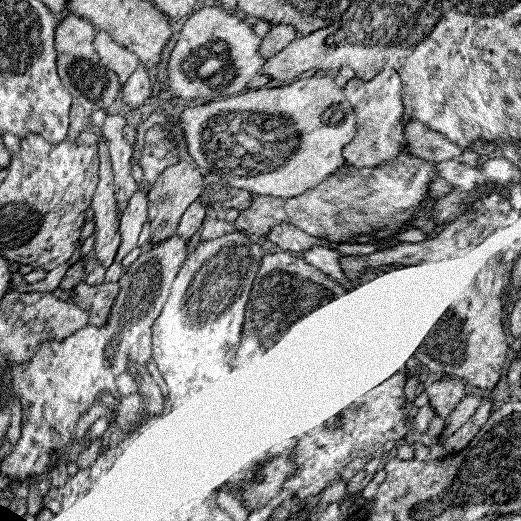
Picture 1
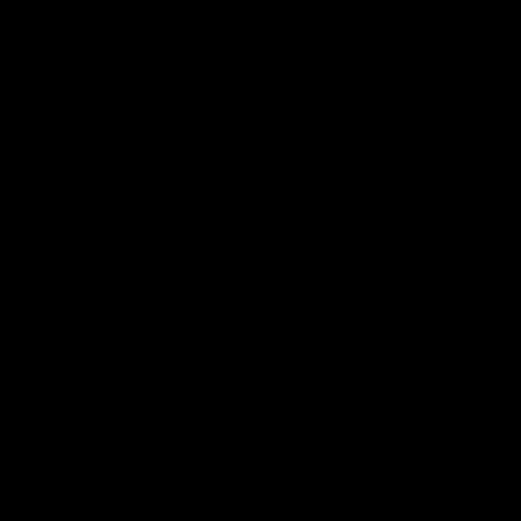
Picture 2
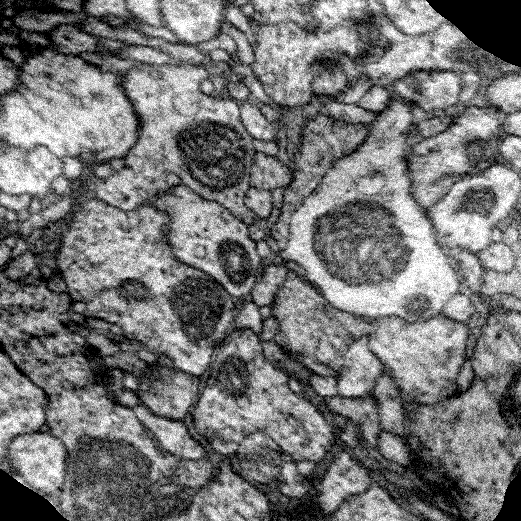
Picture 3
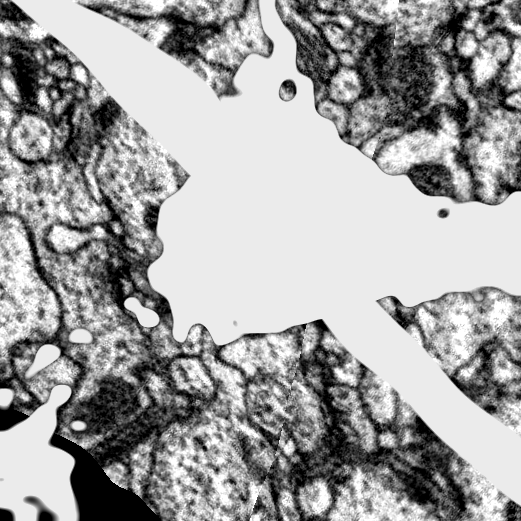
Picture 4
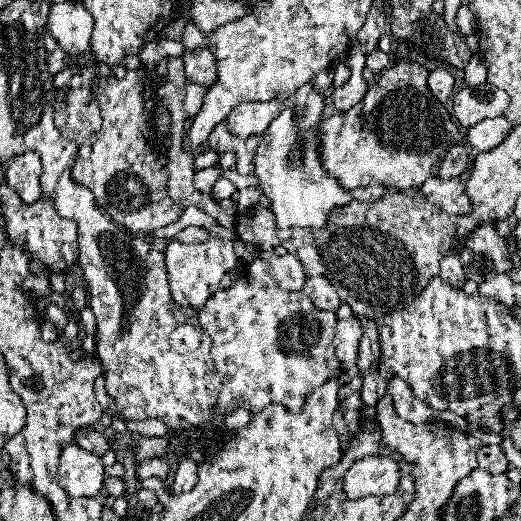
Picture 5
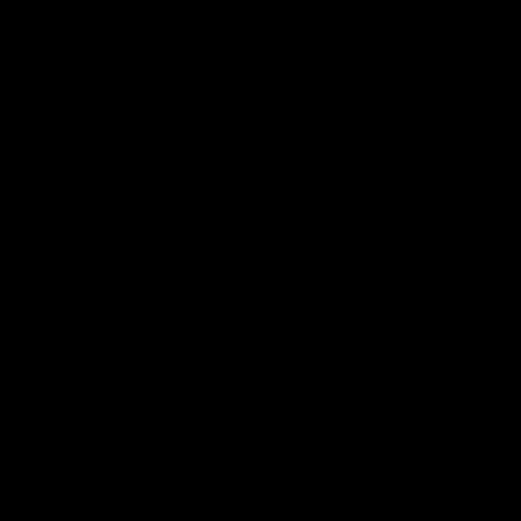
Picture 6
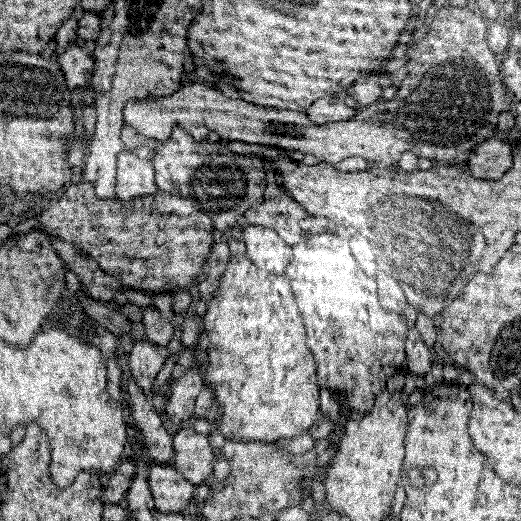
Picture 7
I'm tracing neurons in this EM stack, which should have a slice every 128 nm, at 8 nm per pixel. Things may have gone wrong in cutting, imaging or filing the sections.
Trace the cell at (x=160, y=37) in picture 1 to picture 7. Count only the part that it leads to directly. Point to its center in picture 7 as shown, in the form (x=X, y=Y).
(x=448, y=107)

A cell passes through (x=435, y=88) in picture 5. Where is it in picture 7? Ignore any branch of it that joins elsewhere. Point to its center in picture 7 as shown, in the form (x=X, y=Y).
(x=498, y=39)

